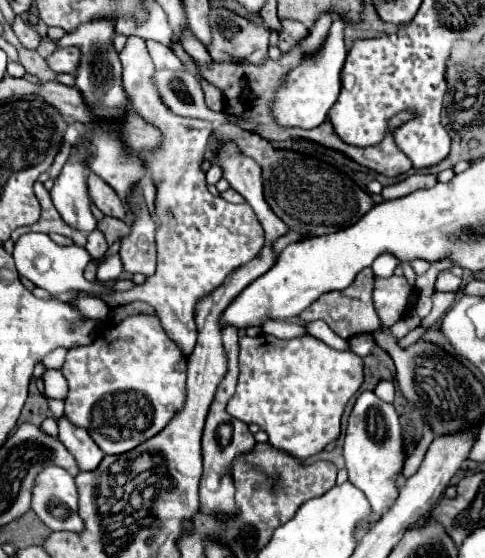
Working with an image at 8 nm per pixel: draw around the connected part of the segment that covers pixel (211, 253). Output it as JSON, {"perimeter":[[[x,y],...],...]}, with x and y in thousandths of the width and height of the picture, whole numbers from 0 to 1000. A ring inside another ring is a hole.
{"perimeter":[[[268,65],[256,90],[247,93],[247,108],[256,122],[256,161],[272,179],[276,197],[301,219],[318,222],[338,244],[338,262],[326,272],[293,280],[313,319],[330,326],[322,384],[330,387],[334,405],[322,412],[322,491],[301,498],[297,509],[276,513],[272,520],[219,523],[206,534],[227,552],[243,552],[280,538],[318,548],[342,599],[371,620],[371,627],[379,627],[379,638],[388,642],[404,620],[400,552],[408,538],[449,516],[478,484],[515,470],[536,452],[536,444],[544,441],[544,412],[524,376],[507,362],[474,366],[462,355],[429,344],[421,312],[412,308],[412,290],[437,240],[437,222],[429,215],[371,211],[334,190],[326,165],[309,143],[318,133],[318,118],[297,72]]]}

